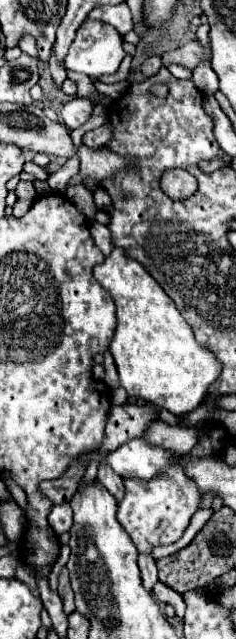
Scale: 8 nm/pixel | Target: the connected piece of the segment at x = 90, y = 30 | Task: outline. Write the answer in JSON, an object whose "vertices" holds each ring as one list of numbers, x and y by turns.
{"vertices":[[87,18,77,30,63,64,67,70,97,78,101,74,117,72,123,58,125,50,121,34,117,34,117,30,105,22]]}

